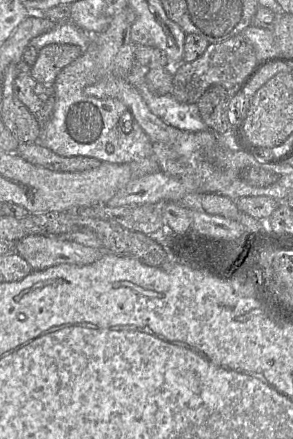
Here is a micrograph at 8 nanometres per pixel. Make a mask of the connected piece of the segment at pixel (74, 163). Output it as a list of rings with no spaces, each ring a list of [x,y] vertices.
[[[20,143],[16,154],[33,165],[55,172],[82,172],[97,168],[101,161],[84,156],[63,157],[36,143]]]

